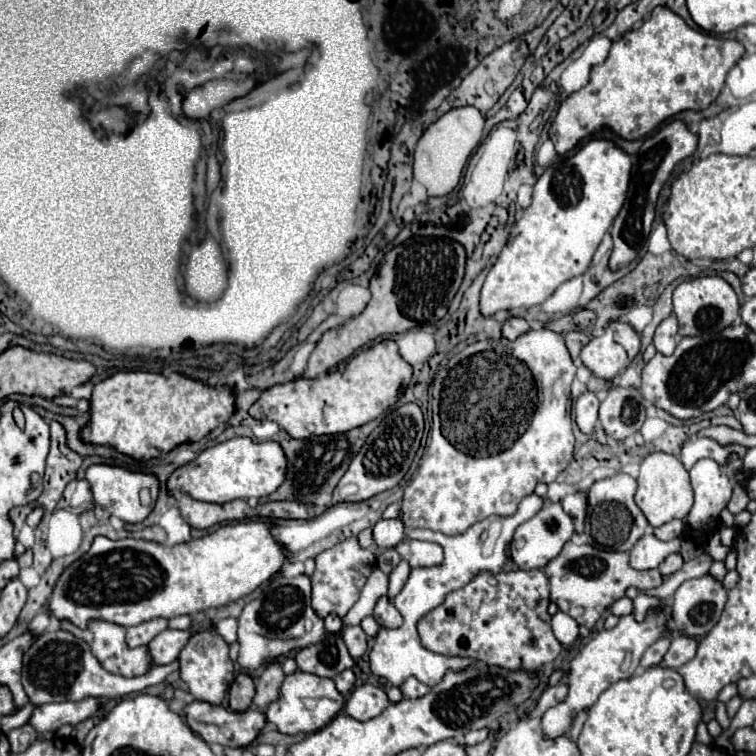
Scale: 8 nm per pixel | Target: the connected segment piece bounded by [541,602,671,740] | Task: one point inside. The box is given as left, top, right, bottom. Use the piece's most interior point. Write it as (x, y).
(598, 665)

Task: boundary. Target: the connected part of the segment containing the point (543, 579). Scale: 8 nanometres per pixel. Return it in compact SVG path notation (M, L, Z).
M513 568L509 572L479 572L467 586L447 594L445 602L427 612L419 624L421 646L443 654L443 656L461 656L473 658L483 664L501 666L507 670L517 670L523 662L527 670L541 668L547 662L553 662L561 652L561 642L555 638L551 630L551 616L547 612L549 606L549 582L543 570L521 570Z

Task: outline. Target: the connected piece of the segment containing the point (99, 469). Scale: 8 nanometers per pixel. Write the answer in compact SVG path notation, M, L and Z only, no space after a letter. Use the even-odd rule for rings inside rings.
M93 464L87 468L87 474L85 478L89 480L91 484L91 490L93 490L93 496L95 496L95 502L103 508L107 508L113 516L119 516L121 520L125 522L141 522L149 516L149 512L153 510L155 502L157 502L157 496L159 496L159 480L155 474L149 474L149 472L131 472L123 466L111 466L111 464ZM143 488L149 488L151 490L151 504L143 506L141 504L141 498L139 498L139 492Z

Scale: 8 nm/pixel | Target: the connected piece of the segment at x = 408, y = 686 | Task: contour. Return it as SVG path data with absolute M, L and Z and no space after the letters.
M411 676L401 686L401 692L403 692L405 698L421 698L421 696L425 696L429 692L429 686L427 684L421 684L417 678Z

